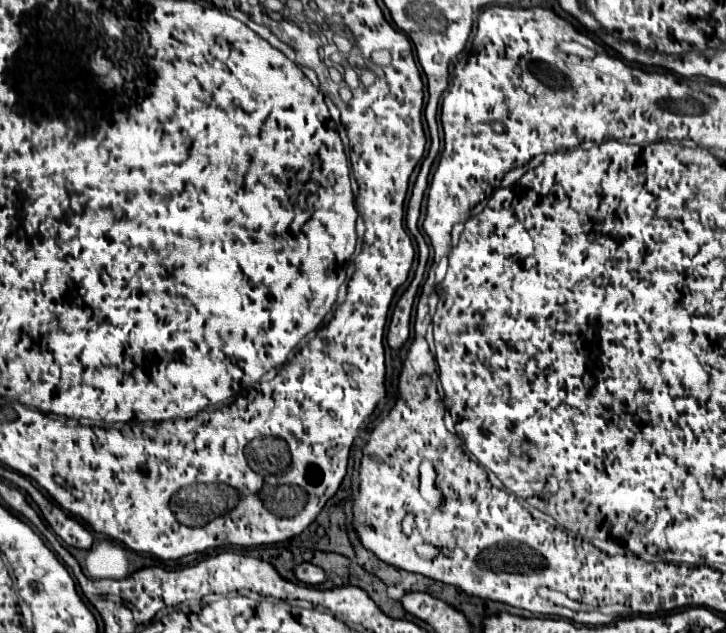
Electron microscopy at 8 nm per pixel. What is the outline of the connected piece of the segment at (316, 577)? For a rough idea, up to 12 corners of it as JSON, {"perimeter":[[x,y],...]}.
{"perimeter":[[300,564],[294,574],[300,582],[320,584],[328,574],[314,564]]}

